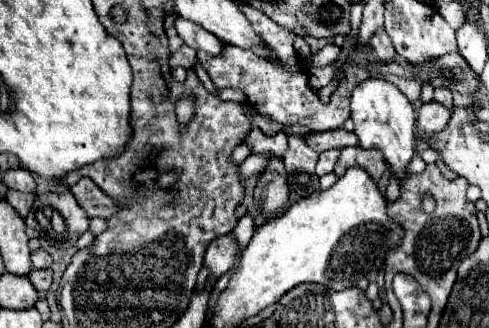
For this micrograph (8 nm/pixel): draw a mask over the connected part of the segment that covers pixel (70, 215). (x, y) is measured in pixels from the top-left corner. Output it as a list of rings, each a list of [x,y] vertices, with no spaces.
[[[71,191],[41,193],[35,197],[31,211],[25,217],[27,227],[33,227],[53,247],[69,249],[79,235],[87,231],[89,217],[79,207]]]

